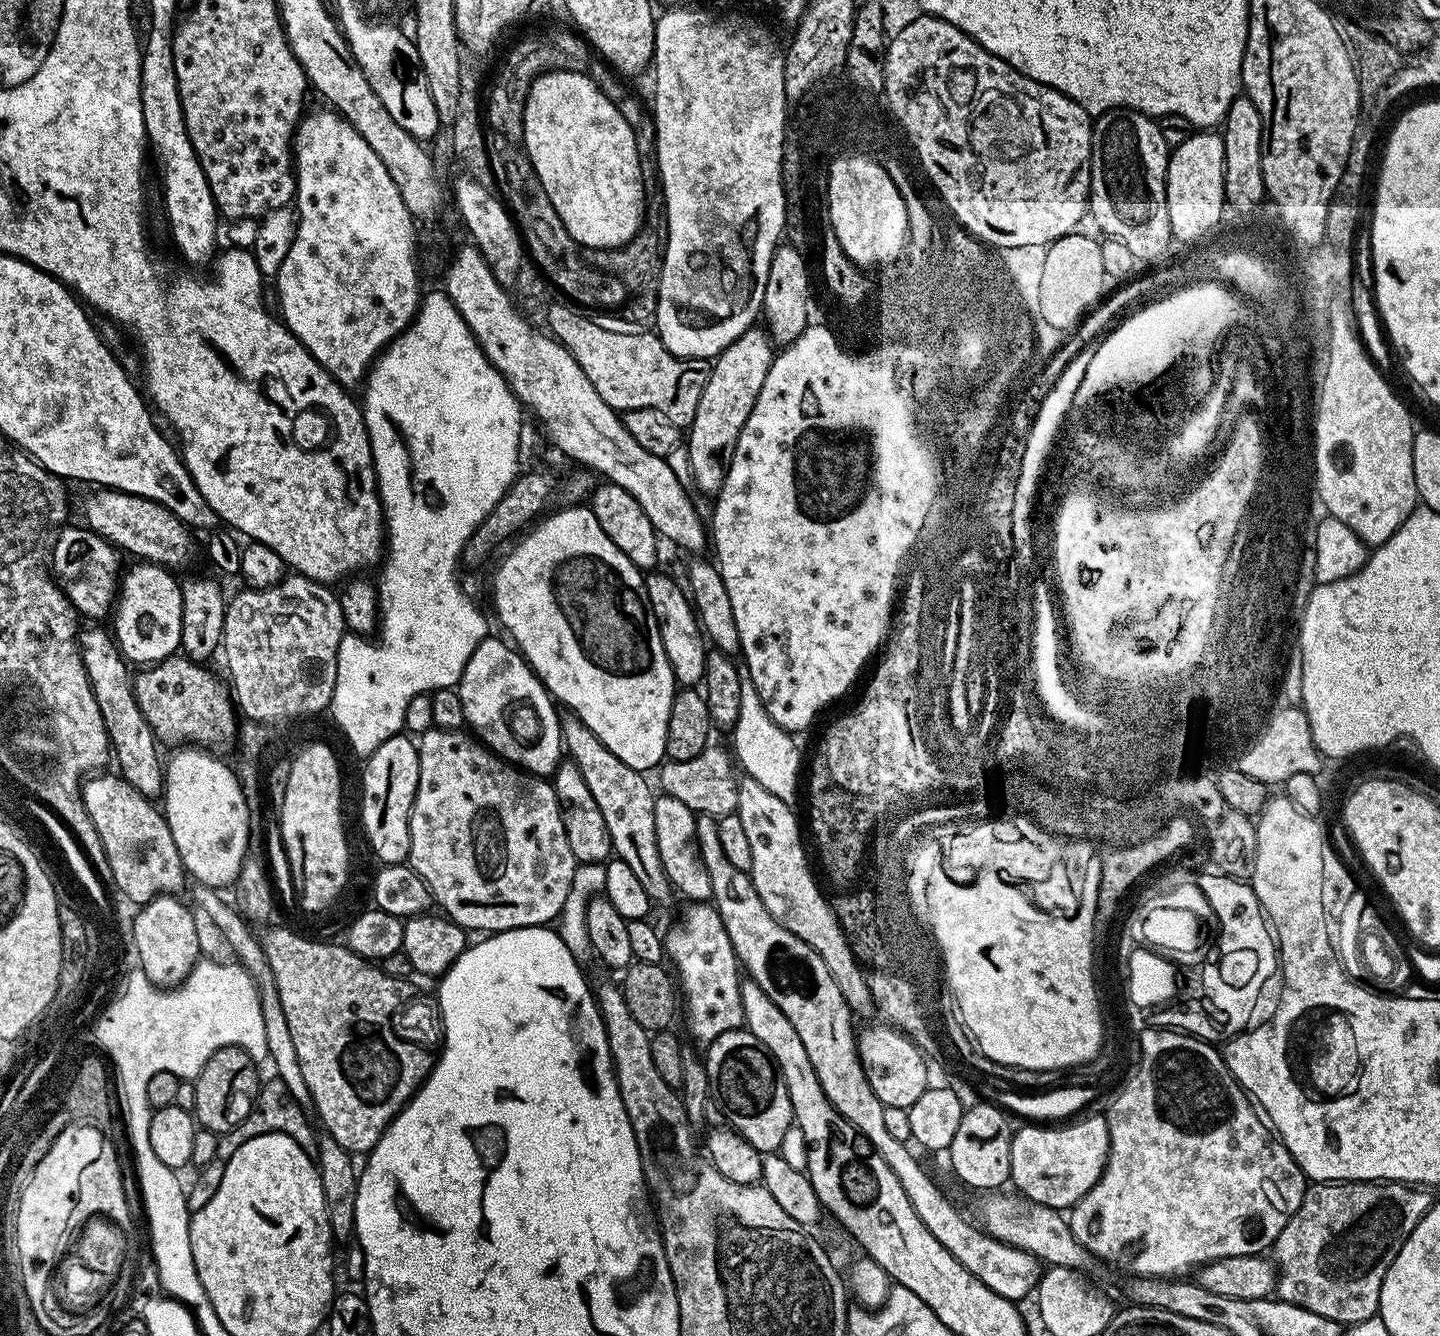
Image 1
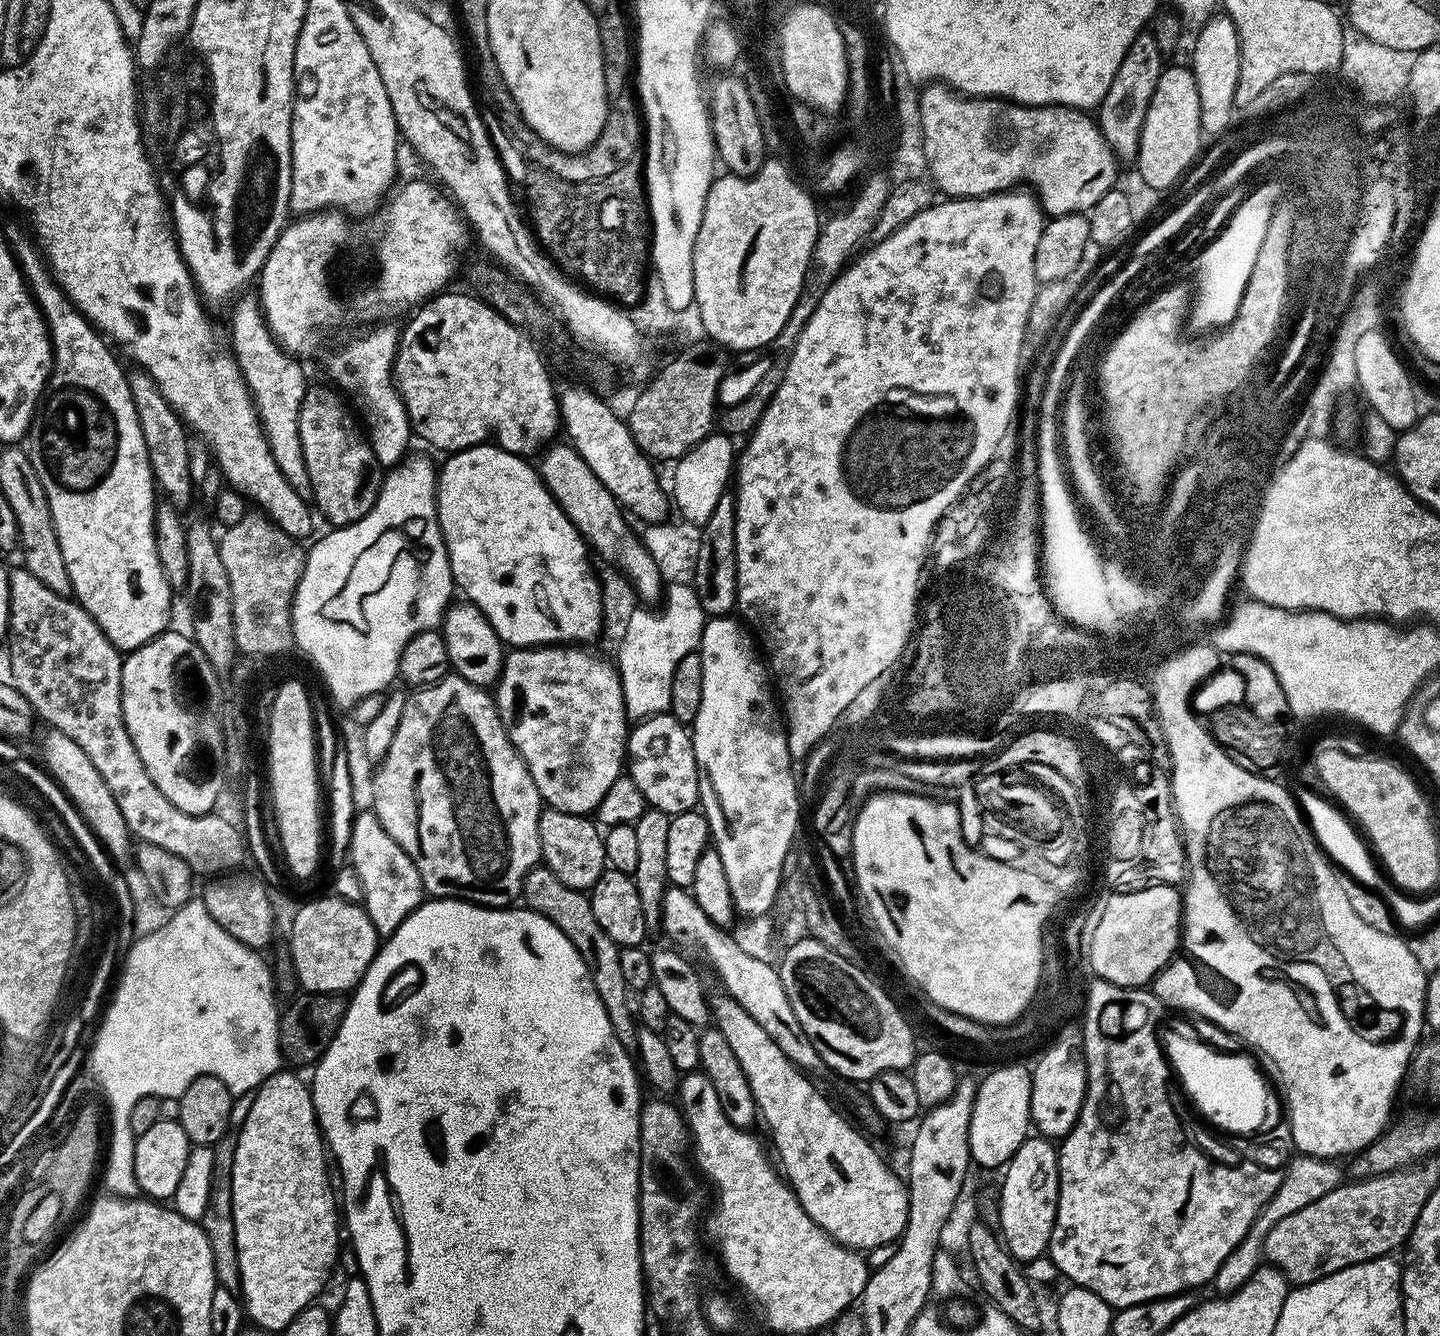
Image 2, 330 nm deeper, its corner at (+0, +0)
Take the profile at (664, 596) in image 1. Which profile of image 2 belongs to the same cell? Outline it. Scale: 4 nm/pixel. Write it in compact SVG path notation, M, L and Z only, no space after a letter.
M553 443L539 457L541 460L540 464L538 463L538 471L544 485L548 487L566 518L570 518L573 526L580 531L589 549L595 555L597 552L604 562L611 562L619 568L627 576L641 601L659 601L665 594L666 581L655 565L654 558L648 553L647 546L636 532L632 533L631 526L624 521L625 513L620 503L610 494L610 490L606 490L606 486L602 486L602 482L598 482L594 470L586 466L586 462L576 453L571 443L560 443Z

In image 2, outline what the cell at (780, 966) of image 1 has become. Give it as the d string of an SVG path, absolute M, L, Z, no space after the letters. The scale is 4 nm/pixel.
M671 714L646 717L629 731L626 741L626 772L644 795L645 805L675 817L693 811L700 803L698 766L689 729Z

